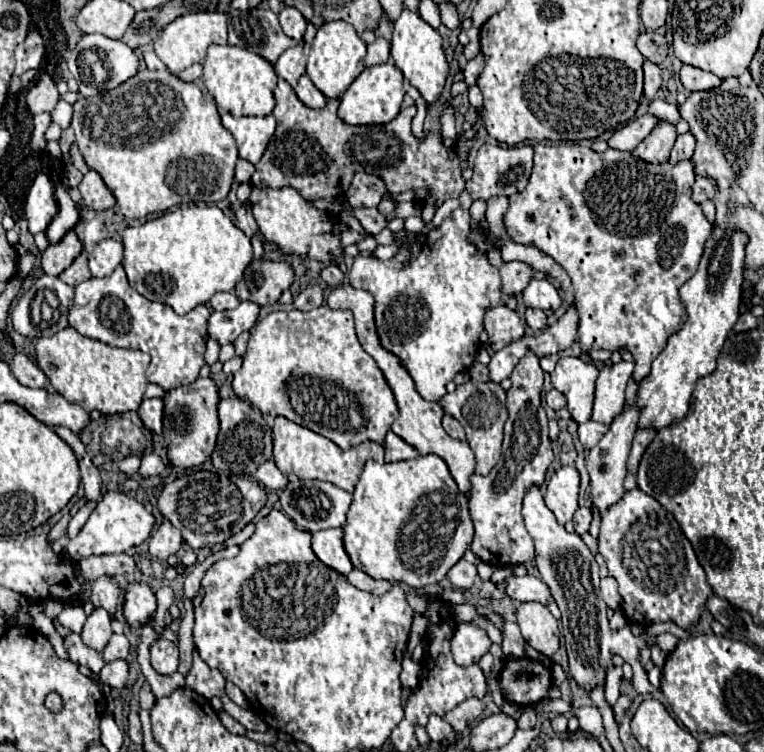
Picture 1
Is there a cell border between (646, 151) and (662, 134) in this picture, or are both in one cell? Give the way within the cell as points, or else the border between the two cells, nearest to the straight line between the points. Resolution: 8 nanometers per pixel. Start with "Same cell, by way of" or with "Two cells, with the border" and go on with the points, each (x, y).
Same cell, by way of (655, 142)

